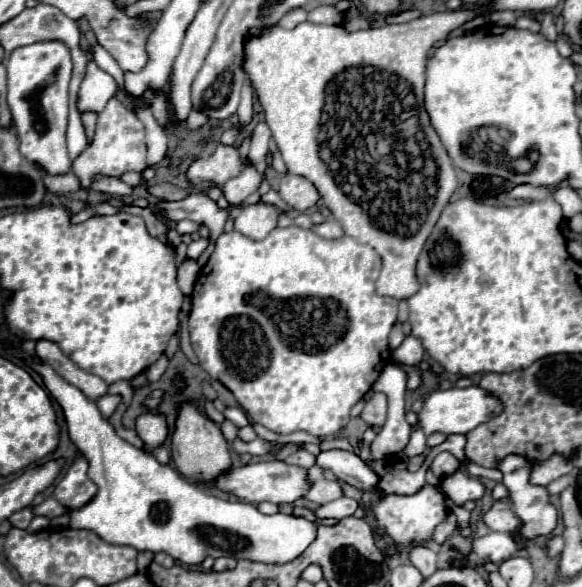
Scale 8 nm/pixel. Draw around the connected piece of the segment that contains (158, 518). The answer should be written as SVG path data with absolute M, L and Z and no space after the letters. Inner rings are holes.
M33 361L29 363L45 379L47 391L63 407L71 441L89 459L89 477L99 487L97 495L85 507L71 511L71 523L69 523L71 529L89 529L95 531L107 543L129 545L137 551L151 551L151 553L163 551L181 565L199 565L207 555L213 559L233 557L233 559L247 559L269 565L283 565L297 559L315 541L317 525L307 521L305 517L287 515L287 513L265 515L251 503L225 501L207 493L199 485L189 483L169 465L161 465L153 455L147 455L141 449L133 447L131 443L123 441L115 433L111 423L101 417L97 405L87 403L87 399L83 399L83 395L79 395L75 387L67 387L67 383L63 383L63 379L59 379L59 375L55 375L51 367L47 367L47 363L33 363Z

